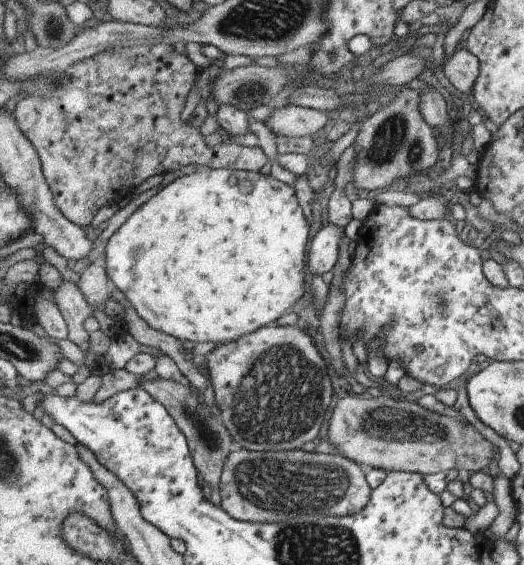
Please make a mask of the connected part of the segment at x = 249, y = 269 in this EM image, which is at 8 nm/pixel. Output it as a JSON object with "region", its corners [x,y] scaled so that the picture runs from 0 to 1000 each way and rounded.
{"region":[[[380,297],[370,306],[344,313],[323,324],[288,354],[281,356],[216,414],[204,435],[200,457],[206,485],[216,501],[231,513],[254,538],[263,556],[288,579],[363,609],[378,605],[408,605],[416,611],[443,607],[490,589],[513,575],[532,570],[567,535],[582,524],[586,510],[586,439],[594,425],[594,400],[578,375],[574,354],[559,329],[529,319],[525,312],[502,304],[475,304],[469,301],[431,297]]]}

